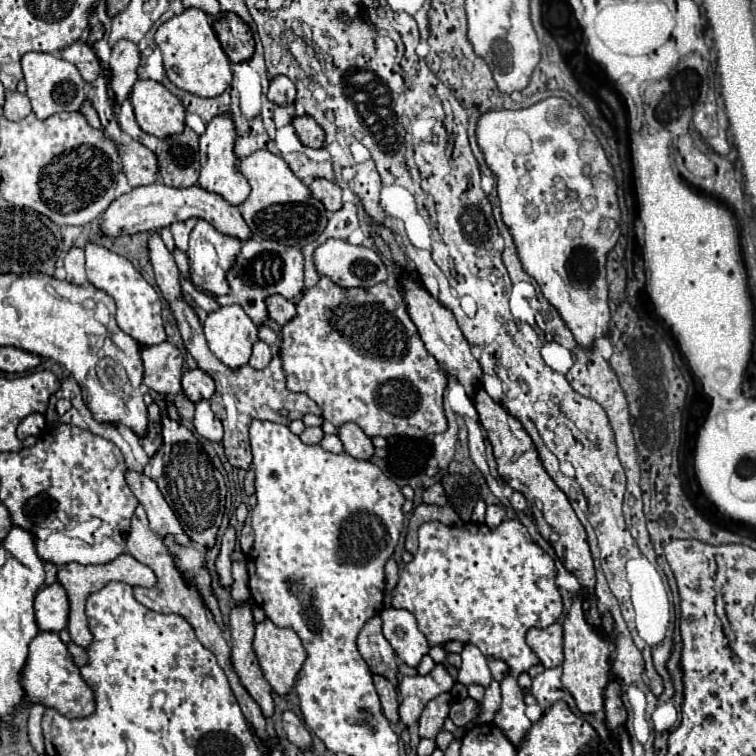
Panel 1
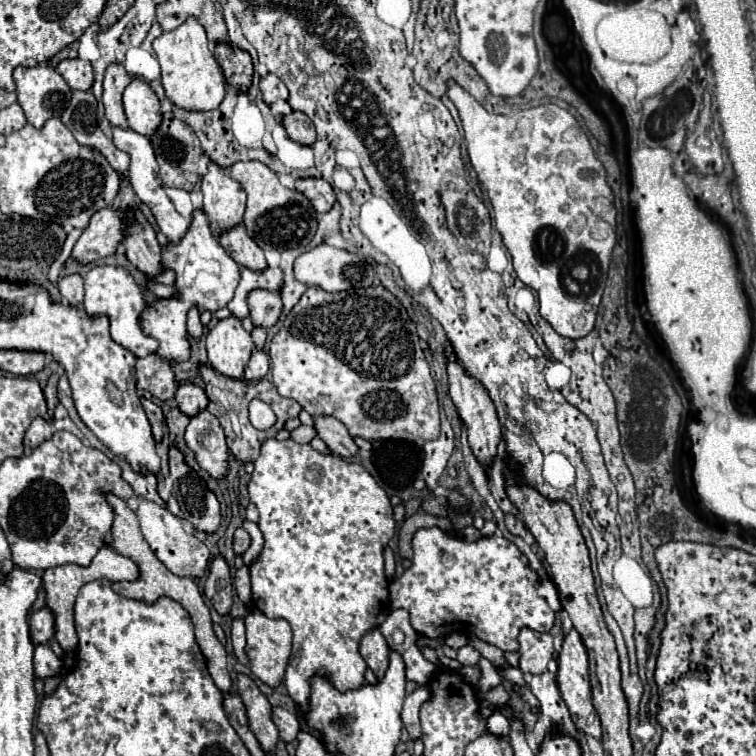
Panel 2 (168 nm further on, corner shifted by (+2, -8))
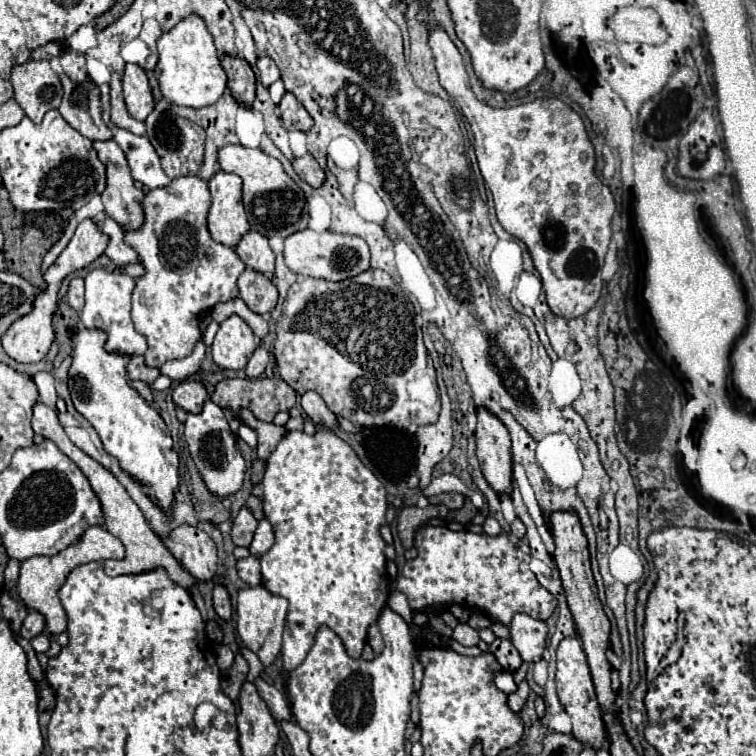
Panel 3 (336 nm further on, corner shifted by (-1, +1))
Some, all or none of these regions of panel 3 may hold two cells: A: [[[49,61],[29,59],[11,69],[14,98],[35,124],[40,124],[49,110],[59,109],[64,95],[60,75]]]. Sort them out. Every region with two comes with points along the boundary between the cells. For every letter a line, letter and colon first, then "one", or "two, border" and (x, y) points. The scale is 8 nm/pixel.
A: one

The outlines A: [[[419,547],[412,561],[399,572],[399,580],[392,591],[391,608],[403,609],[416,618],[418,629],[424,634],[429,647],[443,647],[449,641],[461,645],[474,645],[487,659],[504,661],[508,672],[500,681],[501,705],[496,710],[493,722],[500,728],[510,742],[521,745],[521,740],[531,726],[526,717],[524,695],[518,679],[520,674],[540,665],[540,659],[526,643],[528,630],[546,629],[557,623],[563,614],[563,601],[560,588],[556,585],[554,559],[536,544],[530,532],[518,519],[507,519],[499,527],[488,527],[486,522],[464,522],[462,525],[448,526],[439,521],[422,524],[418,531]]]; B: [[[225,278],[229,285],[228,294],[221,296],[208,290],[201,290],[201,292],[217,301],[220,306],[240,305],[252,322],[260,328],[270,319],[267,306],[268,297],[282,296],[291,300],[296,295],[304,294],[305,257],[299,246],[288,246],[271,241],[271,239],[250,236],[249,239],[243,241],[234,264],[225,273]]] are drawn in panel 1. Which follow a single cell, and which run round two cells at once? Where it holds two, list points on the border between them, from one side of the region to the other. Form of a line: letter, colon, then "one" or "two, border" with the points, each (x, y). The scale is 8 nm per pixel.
A: one
B: one

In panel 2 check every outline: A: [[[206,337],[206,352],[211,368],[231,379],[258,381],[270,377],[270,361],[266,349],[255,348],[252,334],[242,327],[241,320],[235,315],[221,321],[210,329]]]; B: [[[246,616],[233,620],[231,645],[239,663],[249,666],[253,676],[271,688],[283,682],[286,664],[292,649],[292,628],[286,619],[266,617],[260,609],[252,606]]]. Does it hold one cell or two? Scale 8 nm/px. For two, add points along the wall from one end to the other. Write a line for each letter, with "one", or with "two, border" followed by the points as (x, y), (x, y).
A: two, border (255, 348), (250, 353), (245, 365), (244, 378)
B: two, border (243, 619), (245, 631), (243, 650), (249, 665)

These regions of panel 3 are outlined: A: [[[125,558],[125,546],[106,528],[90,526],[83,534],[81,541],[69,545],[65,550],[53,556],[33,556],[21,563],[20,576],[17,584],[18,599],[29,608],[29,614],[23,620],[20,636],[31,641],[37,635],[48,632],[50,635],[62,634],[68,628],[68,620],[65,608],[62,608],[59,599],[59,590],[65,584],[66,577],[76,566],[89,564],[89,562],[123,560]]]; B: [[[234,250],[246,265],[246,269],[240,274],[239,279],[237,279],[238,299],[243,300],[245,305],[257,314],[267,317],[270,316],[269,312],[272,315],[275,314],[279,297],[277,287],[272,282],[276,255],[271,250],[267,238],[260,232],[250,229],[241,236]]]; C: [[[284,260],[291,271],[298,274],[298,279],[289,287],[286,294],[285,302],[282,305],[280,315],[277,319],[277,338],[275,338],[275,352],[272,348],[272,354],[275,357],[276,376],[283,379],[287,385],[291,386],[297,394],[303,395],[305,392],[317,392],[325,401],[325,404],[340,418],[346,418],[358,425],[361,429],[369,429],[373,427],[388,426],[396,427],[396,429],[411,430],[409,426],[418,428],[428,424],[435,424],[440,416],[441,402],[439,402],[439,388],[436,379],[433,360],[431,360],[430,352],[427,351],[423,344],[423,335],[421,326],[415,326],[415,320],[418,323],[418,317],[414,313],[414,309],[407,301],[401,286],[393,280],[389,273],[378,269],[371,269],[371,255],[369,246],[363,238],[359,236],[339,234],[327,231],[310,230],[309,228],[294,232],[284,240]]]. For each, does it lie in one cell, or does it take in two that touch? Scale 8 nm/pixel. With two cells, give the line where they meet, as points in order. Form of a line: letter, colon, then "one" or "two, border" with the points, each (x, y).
A: two, border (30, 611), (35, 610), (41, 614), (44, 618), (46, 631)
B: two, border (246, 267), (252, 267), (271, 279)
C: two, border (370, 269), (366, 269), (353, 277), (346, 277), (338, 281), (311, 276), (298, 277)

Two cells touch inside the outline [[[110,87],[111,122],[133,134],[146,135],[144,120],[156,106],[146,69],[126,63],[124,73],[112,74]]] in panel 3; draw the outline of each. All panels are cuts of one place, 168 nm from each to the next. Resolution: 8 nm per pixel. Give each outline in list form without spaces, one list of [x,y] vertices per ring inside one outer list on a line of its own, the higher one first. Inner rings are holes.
[[[126,63],[122,75],[123,97],[129,115],[144,122],[156,106],[146,69],[137,63]]]
[[[114,72],[110,82],[110,101],[111,101],[111,122],[118,128],[129,130],[133,134],[146,135],[146,126],[144,122],[135,120],[129,115],[122,90],[123,75]]]

